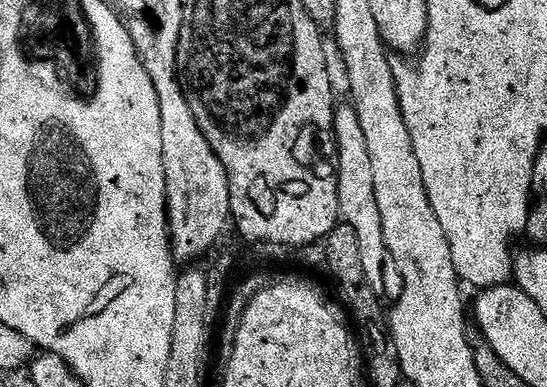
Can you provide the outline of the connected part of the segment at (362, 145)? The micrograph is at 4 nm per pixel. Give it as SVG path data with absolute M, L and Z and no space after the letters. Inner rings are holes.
M337 107L336 110L336 175L338 177L338 202L340 220L354 230L362 257L362 270L370 290L381 302L395 302L402 298L404 279L394 254L386 246L386 234L382 234L382 213L378 211L378 198L374 198L374 170L370 167L370 150L366 146L366 133L358 122L355 107Z

